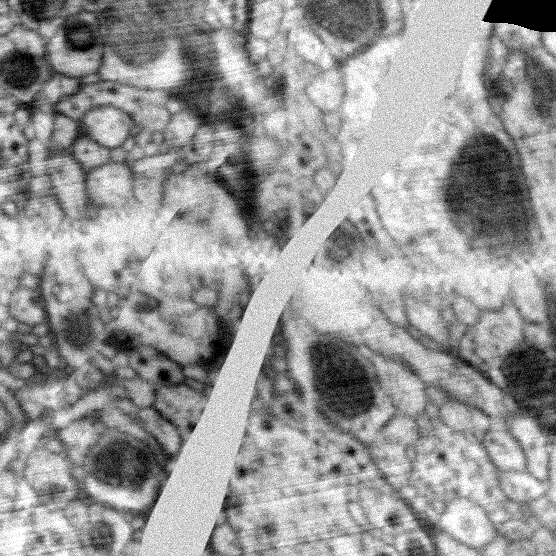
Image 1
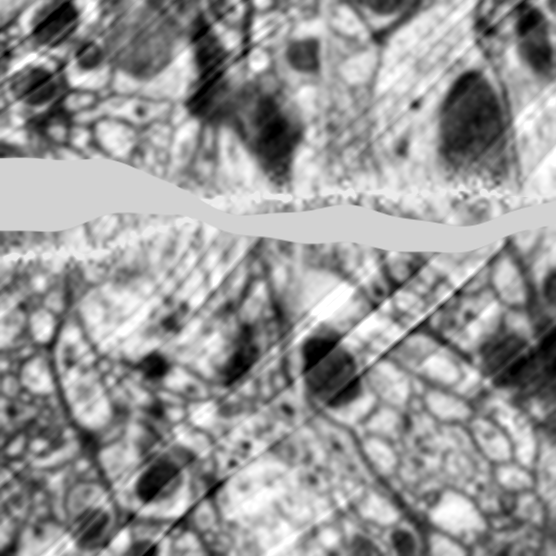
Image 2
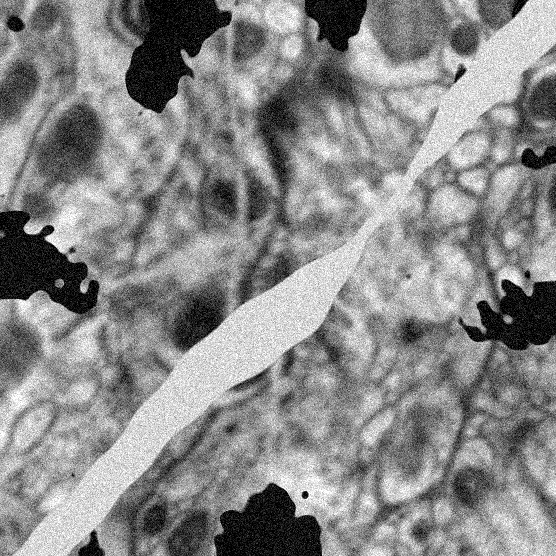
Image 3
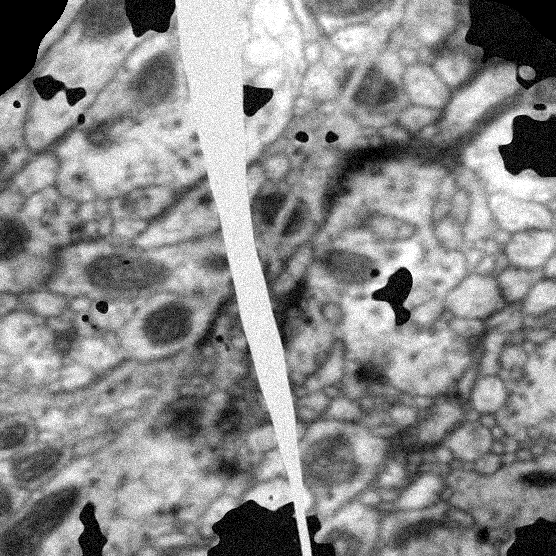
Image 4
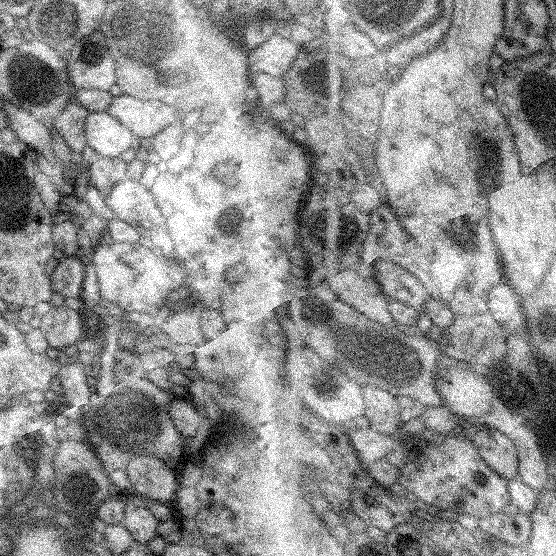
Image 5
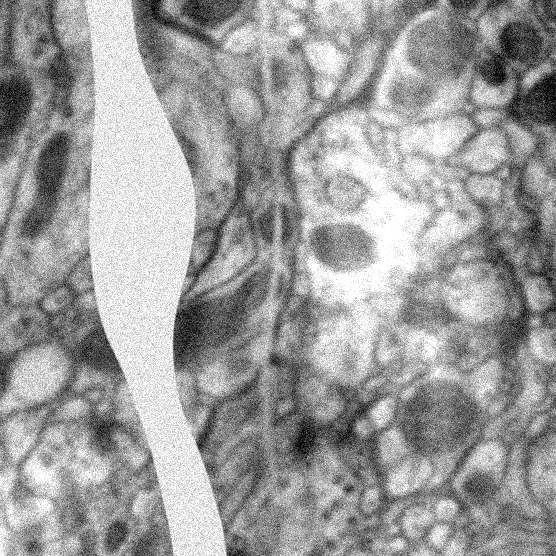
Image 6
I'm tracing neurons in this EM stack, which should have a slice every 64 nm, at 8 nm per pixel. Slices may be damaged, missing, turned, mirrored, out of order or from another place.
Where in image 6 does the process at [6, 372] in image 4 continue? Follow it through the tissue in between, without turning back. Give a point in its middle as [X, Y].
[77, 456]

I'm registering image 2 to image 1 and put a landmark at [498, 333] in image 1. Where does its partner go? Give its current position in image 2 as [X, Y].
[478, 312]

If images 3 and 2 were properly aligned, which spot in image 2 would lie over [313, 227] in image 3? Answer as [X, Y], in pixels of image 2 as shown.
[230, 260]

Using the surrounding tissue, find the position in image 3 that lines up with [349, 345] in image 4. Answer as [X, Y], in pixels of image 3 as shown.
[383, 316]

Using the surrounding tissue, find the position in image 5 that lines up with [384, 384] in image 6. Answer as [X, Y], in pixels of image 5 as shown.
[183, 388]

